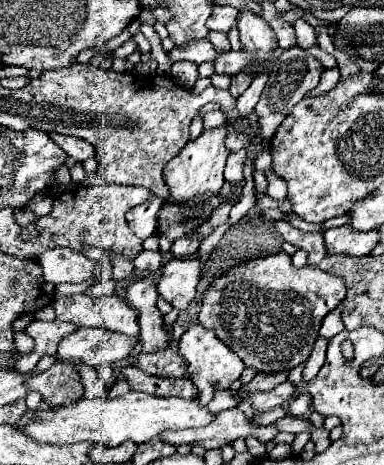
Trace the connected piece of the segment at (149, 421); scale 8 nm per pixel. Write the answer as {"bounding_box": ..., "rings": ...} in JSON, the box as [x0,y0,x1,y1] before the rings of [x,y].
{"bounding_box":[18,390,214,448],"rings":[[[134,390],[118,398],[80,398],[78,402],[56,406],[52,410],[42,410],[40,394],[32,392],[28,396],[28,406],[34,410],[34,420],[26,426],[18,426],[18,430],[22,430],[26,436],[30,436],[36,442],[54,444],[54,446],[66,446],[66,444],[84,442],[84,440],[100,446],[110,446],[110,448],[120,446],[126,440],[132,440],[134,444],[142,444],[158,436],[162,430],[206,426],[208,422],[214,420],[214,414],[210,414],[196,400],[156,398]]]}

